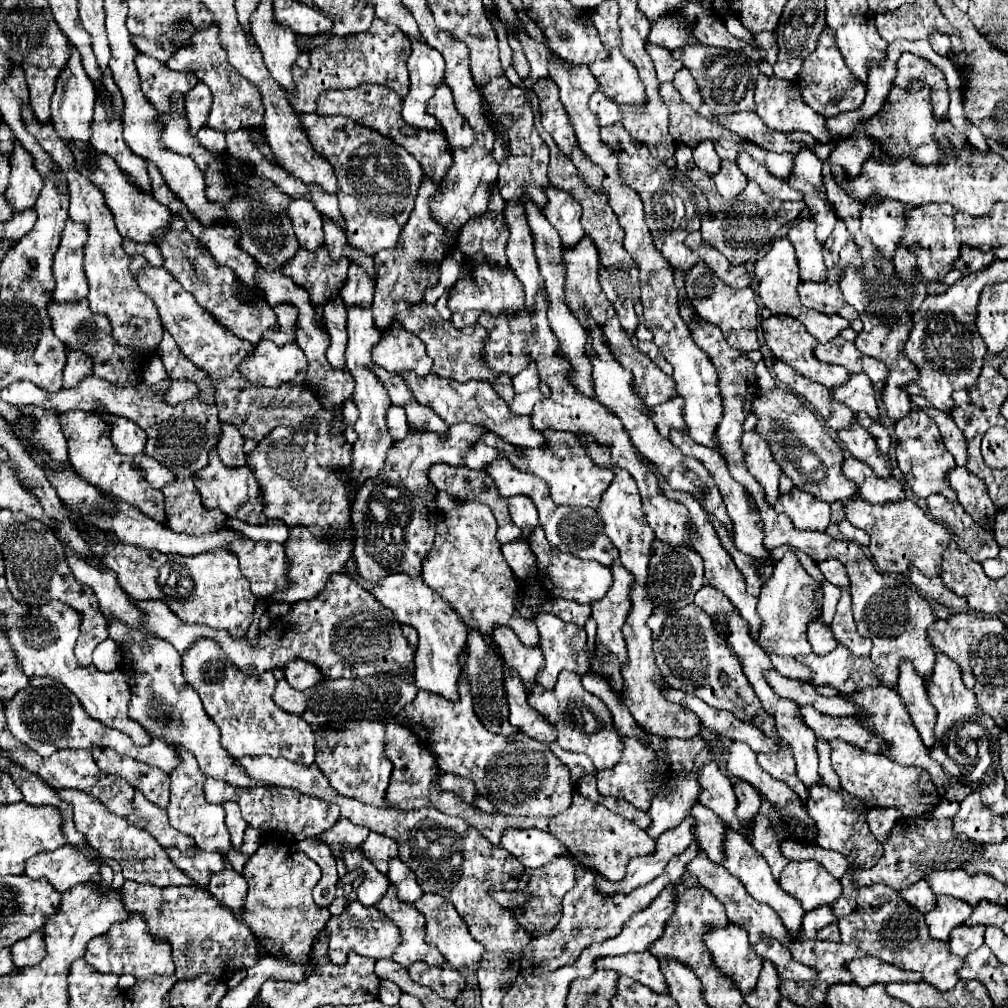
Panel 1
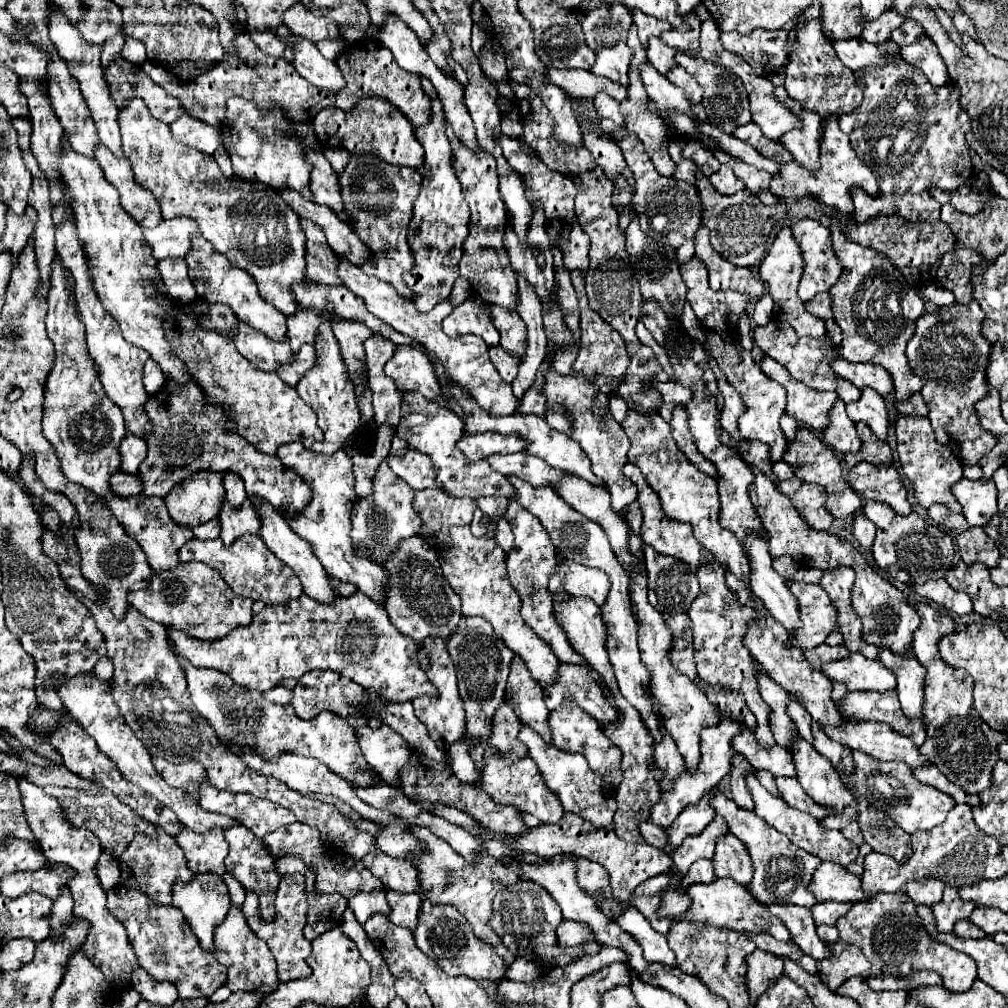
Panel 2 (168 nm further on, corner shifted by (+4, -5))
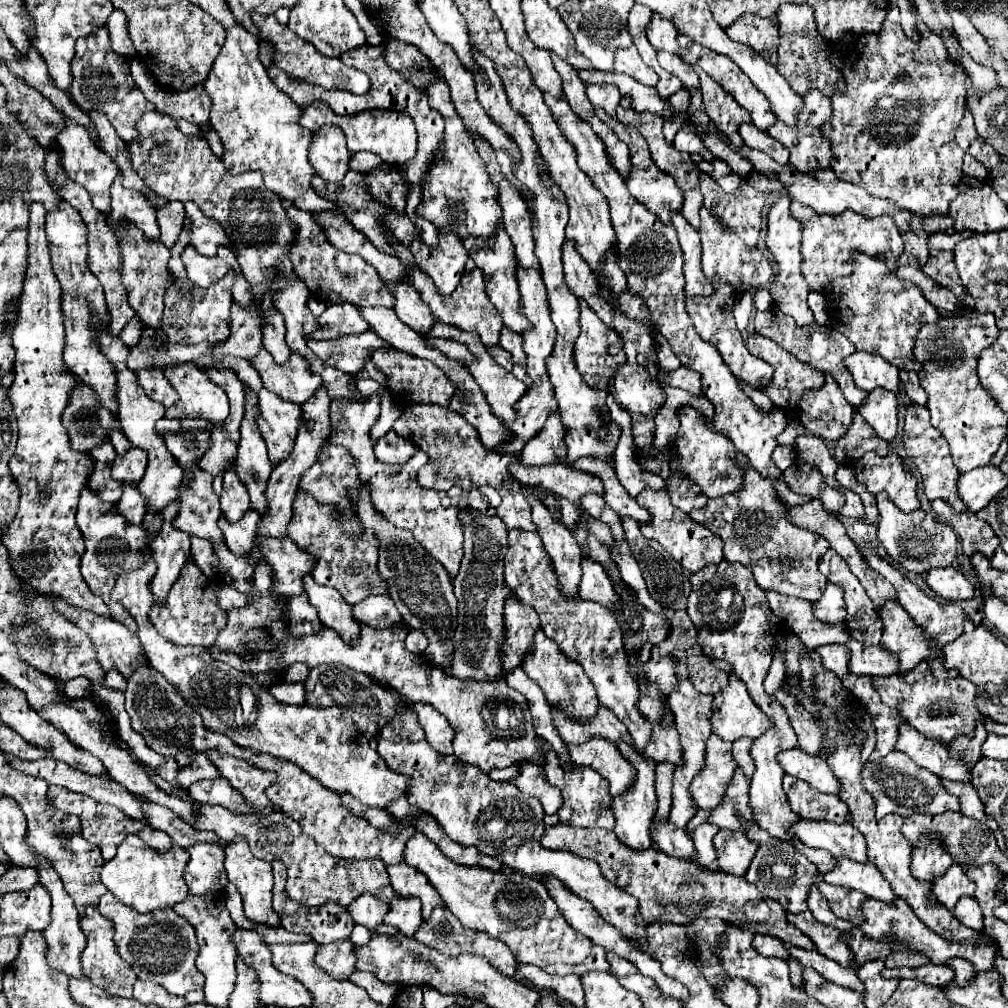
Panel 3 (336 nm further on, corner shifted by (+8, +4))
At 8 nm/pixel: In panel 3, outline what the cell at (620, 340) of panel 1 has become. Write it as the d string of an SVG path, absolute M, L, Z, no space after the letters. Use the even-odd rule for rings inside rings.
M680 366L678 370L674 372L660 372L658 374L658 380L662 384L668 384L668 386L674 386L674 388L682 388L690 394L696 394L700 396L702 394L702 388L700 388L700 376L692 370L688 370L686 366Z

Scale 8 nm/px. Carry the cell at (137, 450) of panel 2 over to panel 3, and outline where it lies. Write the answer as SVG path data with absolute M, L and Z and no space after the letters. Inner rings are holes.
M132 446L132 448L128 448L128 452L124 452L124 456L116 456L114 466L112 466L112 476L116 480L136 484L144 476L144 468L146 468L144 448Z

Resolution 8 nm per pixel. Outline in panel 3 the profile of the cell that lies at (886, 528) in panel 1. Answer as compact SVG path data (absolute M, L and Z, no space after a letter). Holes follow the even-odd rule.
M884 492L876 494L876 500L878 500L878 512L880 512L878 540L894 562L898 562L904 570L916 572L916 574L926 574L932 568L952 566L956 558L958 538L948 524L938 522L930 512L924 512L924 510L914 510L906 514L898 510L888 500L888 496L884 496Z

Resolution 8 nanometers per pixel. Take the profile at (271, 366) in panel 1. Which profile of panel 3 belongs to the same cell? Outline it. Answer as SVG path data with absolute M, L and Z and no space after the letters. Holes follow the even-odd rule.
M366 330L360 336L340 336L340 340L308 340L308 348L314 352L314 356L320 356L326 364L332 364L334 368L354 374L364 370L366 350L382 348L386 346L376 332Z

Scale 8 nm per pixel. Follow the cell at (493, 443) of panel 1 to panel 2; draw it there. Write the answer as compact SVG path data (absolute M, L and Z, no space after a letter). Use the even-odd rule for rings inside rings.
M516 453L508 457L488 457L492 469L498 473L504 473L506 477L514 475L520 477L536 487L550 487L552 483L560 481L564 473L560 469L548 469L540 457L534 457L530 453Z

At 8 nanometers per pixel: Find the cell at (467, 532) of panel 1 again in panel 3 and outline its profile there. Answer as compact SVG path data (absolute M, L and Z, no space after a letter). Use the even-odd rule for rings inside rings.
M544 630L536 632L536 640L532 640L532 656L528 656L528 660L524 660L522 668L528 674L528 678L532 678L544 690L548 704L560 706L568 716L576 718L578 722L586 722L590 716L596 714L600 704L598 704L596 690L594 690L590 678L586 676L586 672L582 670L580 664L568 660L560 652L560 648L556 646L554 640L544 636Z

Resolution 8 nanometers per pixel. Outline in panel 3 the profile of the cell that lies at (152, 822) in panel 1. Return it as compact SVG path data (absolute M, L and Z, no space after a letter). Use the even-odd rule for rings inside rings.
M128 836L112 860L108 860L100 872L102 884L124 904L138 912L152 912L156 908L174 906L188 896L182 872L188 862L188 852L180 846L172 846L172 852L152 852L138 836Z

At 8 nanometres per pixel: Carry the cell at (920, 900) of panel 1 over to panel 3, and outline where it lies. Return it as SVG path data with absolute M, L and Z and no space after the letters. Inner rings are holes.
M928 836L920 838L918 846L912 852L912 876L916 880L934 882L950 868L952 858L950 854L940 846L938 840L932 840Z

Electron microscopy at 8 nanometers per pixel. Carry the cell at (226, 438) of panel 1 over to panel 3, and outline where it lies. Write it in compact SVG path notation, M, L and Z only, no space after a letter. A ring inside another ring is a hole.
M230 468L224 474L224 490L220 496L220 506L230 522L238 522L240 516L250 510L250 498L246 486L238 480L234 468Z

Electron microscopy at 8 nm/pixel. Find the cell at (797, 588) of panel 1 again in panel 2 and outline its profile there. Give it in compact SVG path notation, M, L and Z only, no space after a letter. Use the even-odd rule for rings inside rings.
M790 583L790 591L798 597L800 617L804 627L800 633L792 633L790 645L800 645L800 649L812 649L822 645L826 637L836 629L836 607L832 599L820 585Z

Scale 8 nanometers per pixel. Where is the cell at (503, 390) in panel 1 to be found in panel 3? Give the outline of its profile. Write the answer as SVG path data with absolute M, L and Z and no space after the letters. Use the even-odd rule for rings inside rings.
M436 320L436 328L432 328L432 338L446 338L446 340L456 340L456 342L460 342L460 344L466 344L468 350L472 352L472 356L476 356L476 360L472 360L472 364L468 364L468 366L470 366L468 370L470 370L470 374L474 376L474 380L478 382L478 386L482 388L482 392L484 392L484 396L486 396L486 400L488 400L492 412L496 412L496 416L500 416L500 418L504 418L504 420L512 420L512 418L516 416L512 406L522 398L522 394L526 392L526 386L524 386L520 380L516 380L510 372L506 372L502 366L498 366L498 364L492 360L492 356L488 354L486 346L480 344L480 336L476 336L476 332L460 332L458 328L446 326L446 324L442 324L440 320Z

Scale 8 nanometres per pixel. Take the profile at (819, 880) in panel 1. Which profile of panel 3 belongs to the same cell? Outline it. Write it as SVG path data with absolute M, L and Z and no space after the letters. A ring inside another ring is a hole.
M838 856L836 868L832 872L826 872L824 880L828 884L836 884L836 886L844 886L844 888L864 892L866 896L876 898L876 900L886 900L886 902L890 900L892 902L892 900L898 898L892 892L886 878L882 876L882 872L870 862L860 864L860 862L848 860L844 856Z

